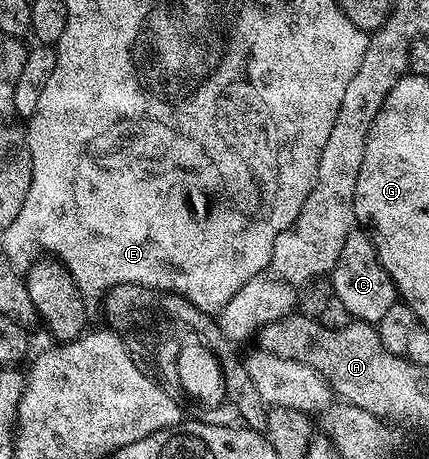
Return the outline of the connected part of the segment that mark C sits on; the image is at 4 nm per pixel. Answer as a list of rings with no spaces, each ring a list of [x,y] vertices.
[[[362,228],[348,232],[348,240],[344,240],[344,248],[340,248],[340,256],[328,275],[328,281],[334,285],[332,294],[340,298],[352,318],[358,322],[376,324],[384,316],[384,312],[388,312],[388,308],[399,301],[394,281],[388,276],[388,272],[384,272],[370,235]]]

